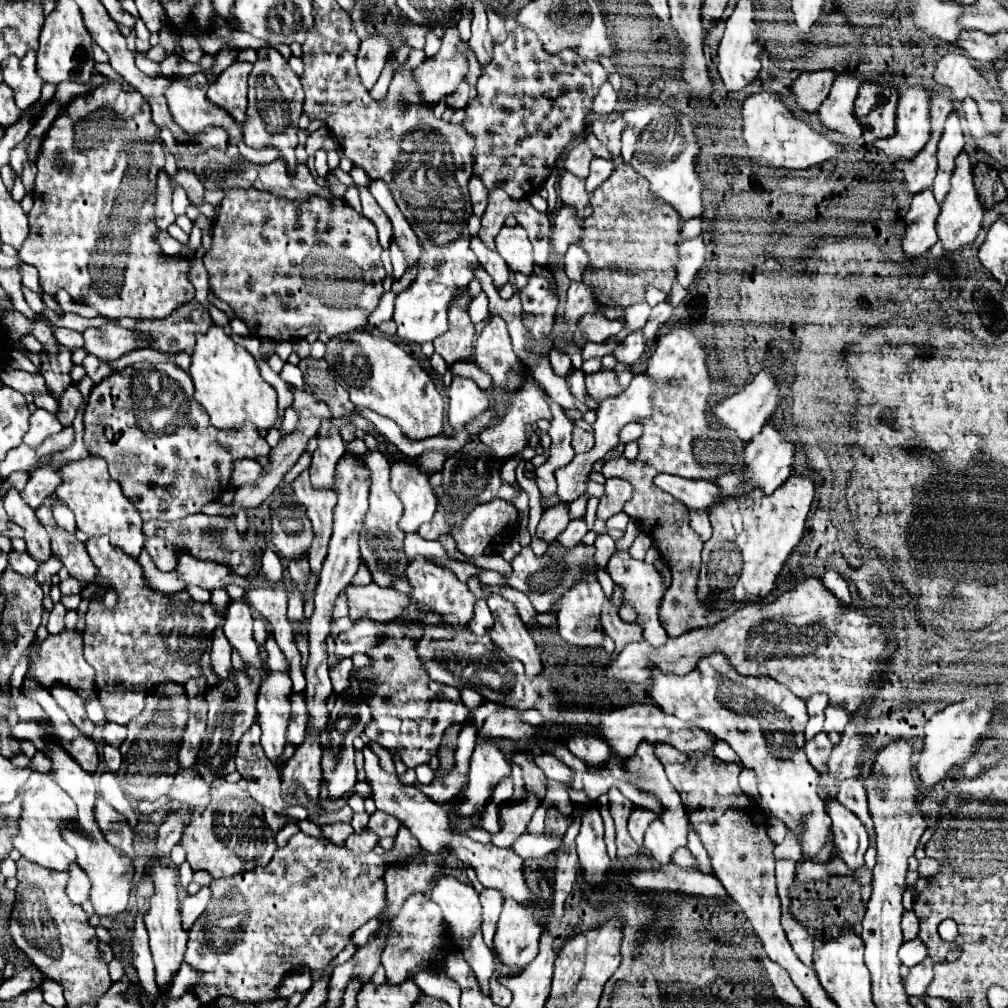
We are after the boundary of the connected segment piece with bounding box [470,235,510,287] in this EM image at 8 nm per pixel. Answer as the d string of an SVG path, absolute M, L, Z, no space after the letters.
M472 235L470 247L478 255L478 263L482 263L482 269L486 269L490 273L490 277L494 279L494 285L496 287L508 283L510 269L506 267L506 261L498 255L496 249L488 249L486 243L478 235Z

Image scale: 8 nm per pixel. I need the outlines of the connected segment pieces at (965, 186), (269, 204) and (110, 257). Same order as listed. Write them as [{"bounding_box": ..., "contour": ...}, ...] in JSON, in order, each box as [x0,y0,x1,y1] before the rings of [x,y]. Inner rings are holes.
[{"bounding_box":[936,151,986,253],"contour":[[[962,151],[958,155],[958,159],[956,159],[956,169],[954,169],[954,177],[952,177],[952,189],[946,195],[944,203],[942,203],[938,223],[936,223],[936,231],[938,231],[938,237],[940,237],[942,245],[944,245],[944,251],[954,253],[962,245],[974,241],[978,231],[980,231],[980,223],[982,223],[984,213],[986,213],[986,209],[982,207],[982,203],[978,199],[976,185],[974,185],[974,165],[970,161],[970,155],[966,151]]]},{"bounding_box":[202,187,386,341],"contour":[[[236,187],[236,189],[228,189],[222,203],[220,203],[220,215],[218,219],[214,221],[212,225],[212,247],[210,251],[202,257],[204,261],[204,267],[210,275],[210,289],[212,289],[212,295],[226,301],[238,319],[242,319],[248,327],[250,327],[250,333],[256,335],[256,337],[270,337],[272,341],[290,341],[290,339],[302,339],[306,337],[308,333],[326,333],[328,337],[332,335],[340,335],[340,333],[348,333],[348,331],[354,331],[354,329],[362,329],[366,323],[368,323],[368,317],[370,313],[376,309],[380,297],[382,297],[382,279],[386,277],[386,271],[382,267],[382,259],[380,259],[380,253],[382,253],[382,245],[378,243],[378,235],[376,235],[376,227],[370,219],[366,219],[364,215],[356,213],[350,205],[346,205],[344,199],[338,199],[334,197],[332,199],[332,217],[328,217],[326,221],[324,219],[316,219],[312,217],[310,209],[310,201],[328,201],[328,199],[322,199],[322,197],[310,197],[308,201],[294,201],[294,199],[286,199],[286,197],[278,197],[274,193],[268,193],[268,191],[260,191],[260,189],[242,189],[242,187]],[[342,205],[342,213],[336,213],[336,207]],[[356,279],[364,279],[364,287],[366,291],[358,291],[358,283],[352,283]]]},{"bounding_box":[18,131,194,319],"contour":[[[50,131],[50,135],[52,133],[58,143],[56,147],[42,145],[36,159],[38,175],[34,187],[34,207],[28,213],[30,235],[18,253],[26,263],[38,269],[42,291],[56,293],[66,289],[74,301],[82,299],[84,305],[98,309],[100,315],[118,319],[164,319],[182,303],[190,303],[194,299],[194,287],[188,277],[190,259],[178,257],[174,261],[166,261],[168,255],[158,253],[158,241],[154,239],[154,233],[158,231],[154,219],[156,177],[164,167],[164,145],[154,141],[154,135],[142,135],[142,139],[152,143],[140,141],[140,149],[122,145],[122,141],[104,141],[94,143],[84,151],[72,151],[72,143],[68,143],[66,131]],[[56,159],[62,161],[64,167],[56,165]]]}]

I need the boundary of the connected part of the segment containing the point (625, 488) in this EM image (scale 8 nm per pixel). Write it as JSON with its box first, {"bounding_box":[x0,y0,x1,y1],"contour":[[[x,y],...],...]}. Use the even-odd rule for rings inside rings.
{"bounding_box":[596,477,632,521],"contour":[[[610,477],[606,481],[606,495],[600,499],[598,503],[598,513],[596,517],[606,521],[608,517],[612,517],[614,513],[622,511],[624,503],[632,497],[632,485],[626,481],[626,479],[620,479],[620,477]]]}

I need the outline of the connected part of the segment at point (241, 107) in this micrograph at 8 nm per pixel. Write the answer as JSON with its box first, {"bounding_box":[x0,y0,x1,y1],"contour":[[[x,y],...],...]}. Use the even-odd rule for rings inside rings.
{"bounding_box":[208,61,252,123],"contour":[[[234,61],[208,89],[208,99],[226,109],[238,123],[244,123],[246,119],[246,87],[250,71],[252,63]]]}

